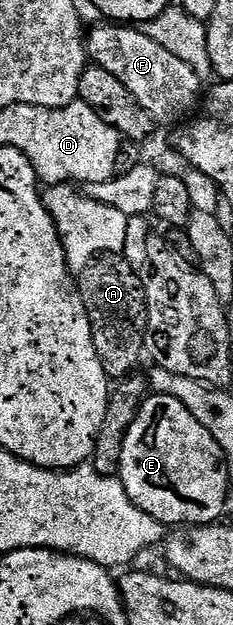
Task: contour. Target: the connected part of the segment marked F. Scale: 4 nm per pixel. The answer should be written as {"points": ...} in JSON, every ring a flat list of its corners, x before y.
{"points":[[95,24,86,31,85,45,88,59,105,68,105,72,117,76,117,80,129,88,137,104,141,104,160,127,170,128,174,122,182,123,182,118,195,105,195,109,200,105,205,90,204,79,199,78,185,60,177,60,173,52,161,48,157,40,149,40,142,29,127,24]]}

